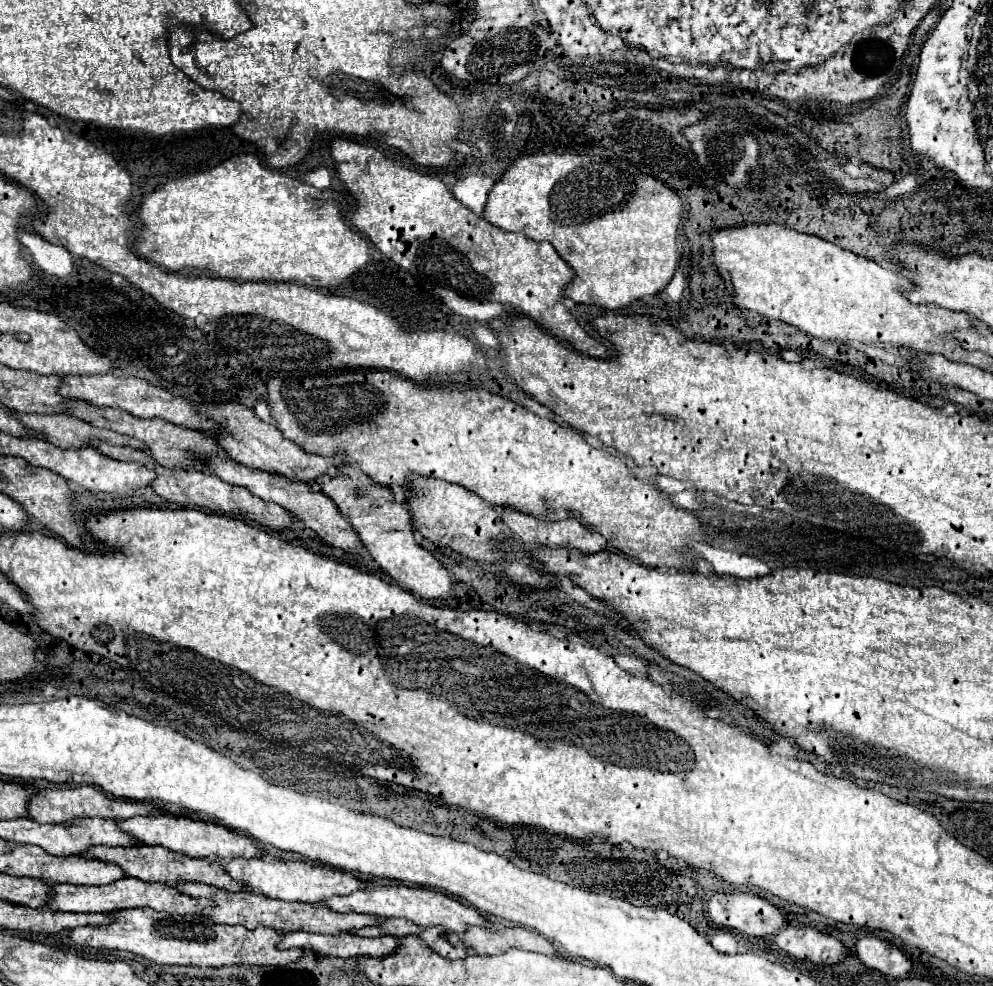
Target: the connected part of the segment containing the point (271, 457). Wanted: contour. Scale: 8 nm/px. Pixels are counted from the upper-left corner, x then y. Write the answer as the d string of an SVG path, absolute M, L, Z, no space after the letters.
M236 402L216 404L216 406L198 404L198 408L200 408L200 412L212 412L212 418L216 416L216 420L220 420L220 424L224 424L224 436L216 438L218 444L230 454L232 460L236 460L248 468L280 474L288 480L298 480L298 482L304 482L310 486L316 486L316 480L324 474L340 476L340 466L326 462L326 458L322 458L322 456L304 452L298 444L284 438L284 434L278 428L262 422L250 408L246 408L242 404L236 404Z

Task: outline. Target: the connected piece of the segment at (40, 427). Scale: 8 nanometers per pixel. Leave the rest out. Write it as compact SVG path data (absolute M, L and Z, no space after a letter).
M20 414L20 420L38 432L46 434L46 440L50 444L56 444L64 450L78 450L78 448L90 448L92 440L108 442L112 446L132 446L138 450L146 450L144 442L118 434L114 430L96 428L84 420L78 420L74 416L36 416L36 414Z

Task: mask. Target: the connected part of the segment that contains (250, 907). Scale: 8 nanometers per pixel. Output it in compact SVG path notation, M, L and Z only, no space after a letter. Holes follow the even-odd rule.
M176 882L168 884L176 888L178 892L192 896L192 898L210 898L216 902L216 906L202 908L202 916L210 918L214 924L240 924L246 926L248 930L254 930L258 926L274 928L280 932L292 932L292 930L306 930L306 932L318 932L318 934L338 934L338 932L348 932L352 928L362 928L362 926L374 926L378 922L376 916L368 914L338 914L328 910L322 904L302 904L302 902L284 902L284 900L274 900L268 896L252 894L252 892L224 892L220 888L212 888L206 884L198 882ZM310 922L310 924L304 924ZM332 926L342 926L342 928L332 928Z

